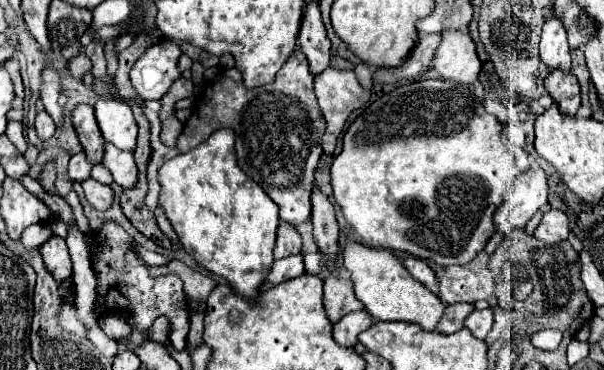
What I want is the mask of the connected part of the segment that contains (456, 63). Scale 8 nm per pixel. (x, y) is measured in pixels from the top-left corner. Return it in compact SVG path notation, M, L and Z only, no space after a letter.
M443 31L431 67L449 81L469 85L479 77L481 61L467 31Z

